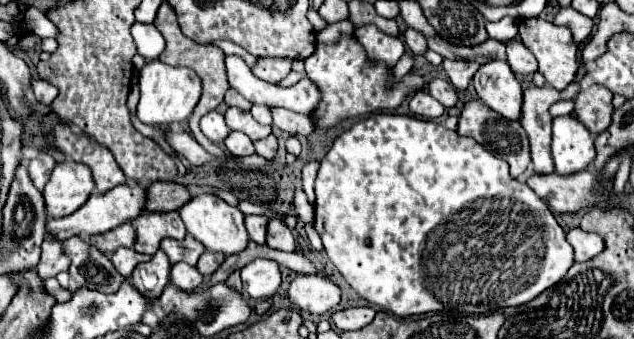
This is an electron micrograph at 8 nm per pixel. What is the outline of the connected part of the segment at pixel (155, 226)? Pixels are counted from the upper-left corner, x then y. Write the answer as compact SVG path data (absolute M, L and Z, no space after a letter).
M178 211L142 213L140 217L132 219L132 225L136 229L134 249L138 253L154 255L162 239L166 239L166 237L184 239L186 237L186 227L184 227Z

